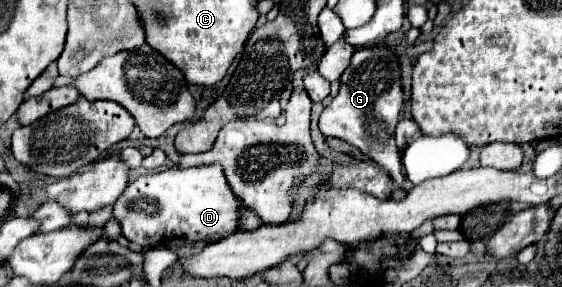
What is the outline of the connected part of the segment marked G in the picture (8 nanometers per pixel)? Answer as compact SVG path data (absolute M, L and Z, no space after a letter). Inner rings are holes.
M365 48L357 50L351 64L341 74L339 94L321 112L319 128L323 136L335 136L357 146L365 156L383 166L399 188L405 188L405 178L401 172L401 156L393 138L395 124L403 106L403 92L399 82L399 60L387 48Z

